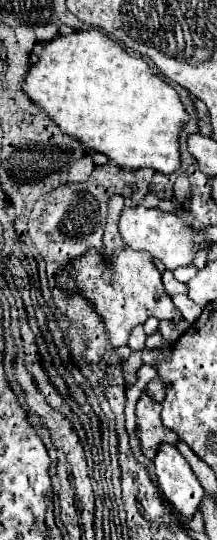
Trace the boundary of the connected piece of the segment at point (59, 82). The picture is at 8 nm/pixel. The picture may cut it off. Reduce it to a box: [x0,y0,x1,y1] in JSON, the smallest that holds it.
[25,30,189,174]

